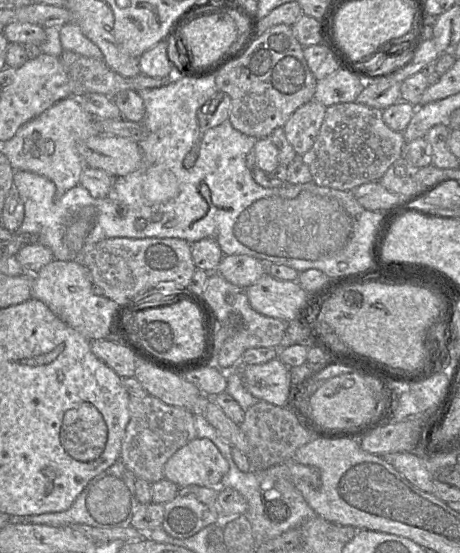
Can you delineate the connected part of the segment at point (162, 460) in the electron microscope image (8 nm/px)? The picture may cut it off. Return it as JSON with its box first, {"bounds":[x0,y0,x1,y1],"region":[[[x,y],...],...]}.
{"bounds":[120,396,195,483],"region":[[[129,396],[130,420],[125,429],[120,460],[136,478],[149,483],[164,478],[163,467],[167,460],[181,447],[195,439],[194,415],[185,408],[167,405],[158,398]]]}

